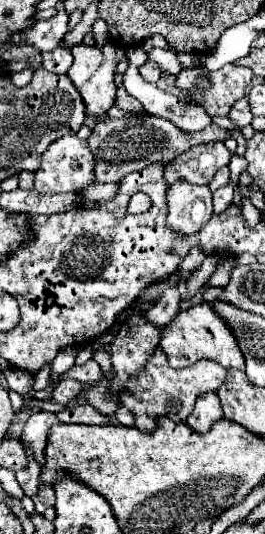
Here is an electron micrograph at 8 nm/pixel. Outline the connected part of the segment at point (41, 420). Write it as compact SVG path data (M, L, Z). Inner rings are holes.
M39 411L39 413L33 413L27 423L25 423L25 429L23 429L23 443L29 445L29 449L33 449L35 453L35 459L43 465L45 463L45 437L49 433L49 427L59 423L57 415L55 413L45 413L45 411Z

